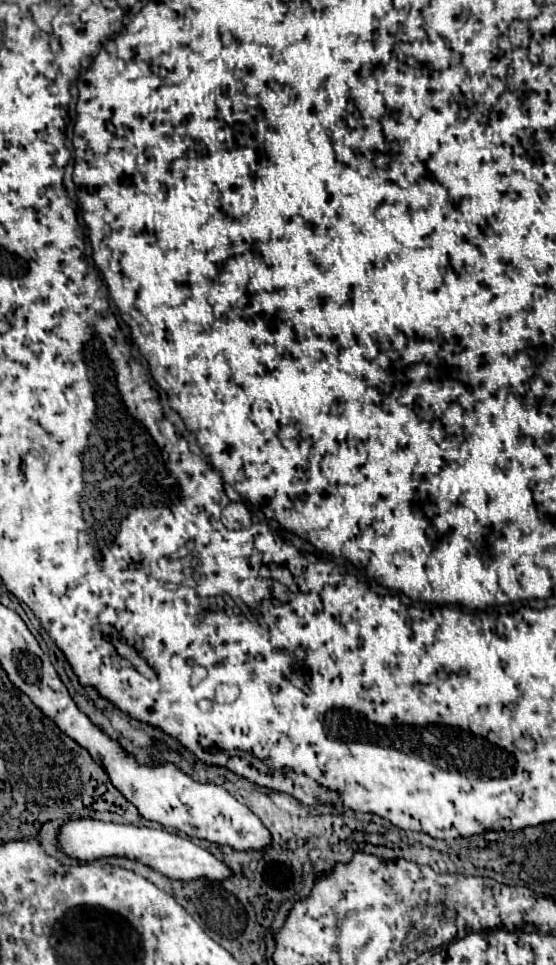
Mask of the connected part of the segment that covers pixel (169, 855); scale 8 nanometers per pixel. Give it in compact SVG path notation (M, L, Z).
M96 819L66 821L58 829L58 847L68 857L78 861L96 861L104 857L128 857L152 867L154 871L162 873L168 879L180 879L180 881L192 881L192 879L226 881L236 875L224 861L216 859L210 851L194 845L190 839L152 827L118 825L118 823L104 823Z

